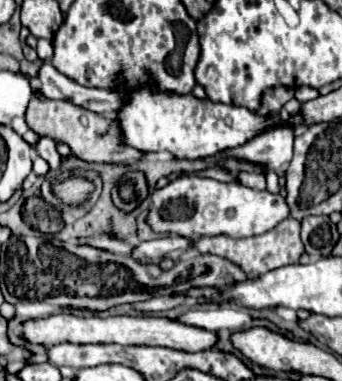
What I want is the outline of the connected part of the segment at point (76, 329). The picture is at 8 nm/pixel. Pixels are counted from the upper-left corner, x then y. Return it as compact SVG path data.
M52 315L46 319L24 321L22 323L22 337L28 343L38 343L44 347L52 347L58 343L118 343L118 345L154 345L154 347L168 347L178 351L204 351L214 349L218 343L218 335L214 331L198 329L180 321L162 319L162 317L74 317L74 315Z

